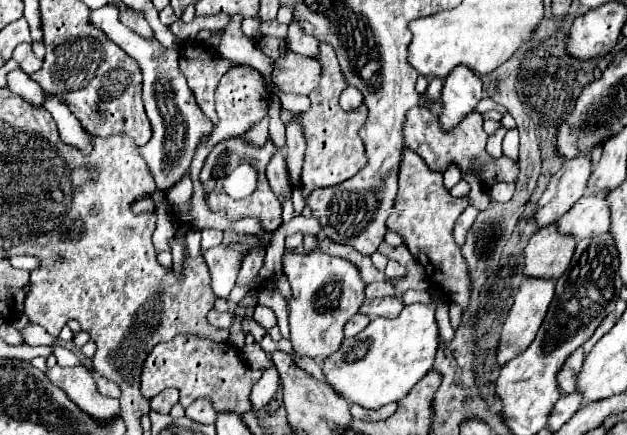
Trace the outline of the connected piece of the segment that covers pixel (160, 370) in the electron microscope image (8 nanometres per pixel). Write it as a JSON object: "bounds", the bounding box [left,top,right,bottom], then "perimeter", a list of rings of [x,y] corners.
{"bounds":[141,333,263,415],"perimeter":[[[179,333],[171,341],[155,345],[147,355],[141,369],[141,395],[145,399],[151,399],[163,389],[175,387],[179,389],[179,403],[183,407],[189,407],[195,399],[207,397],[213,401],[217,411],[241,415],[251,409],[249,393],[261,375],[263,371],[249,369],[241,361],[239,351],[231,343],[215,343],[211,339]]]}

